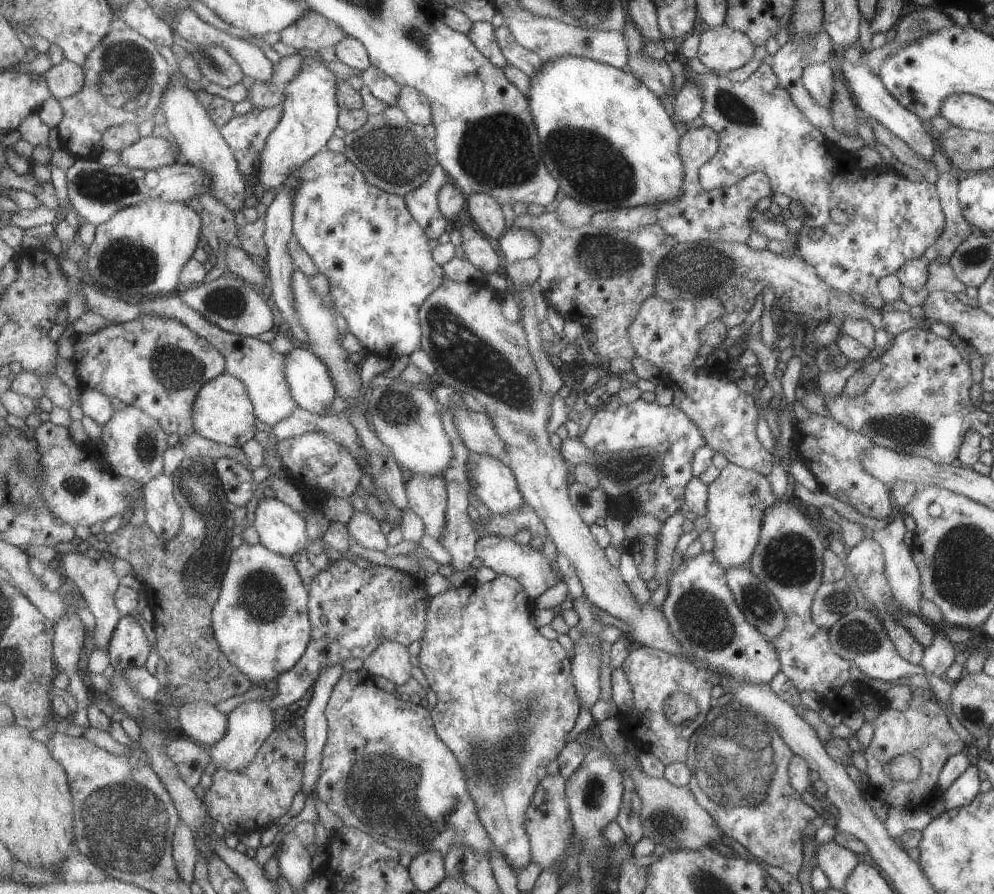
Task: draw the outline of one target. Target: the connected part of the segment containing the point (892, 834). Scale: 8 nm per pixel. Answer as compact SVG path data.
M889 806L884 828L891 839L897 839L904 831L921 831L929 820L931 817L919 809Z

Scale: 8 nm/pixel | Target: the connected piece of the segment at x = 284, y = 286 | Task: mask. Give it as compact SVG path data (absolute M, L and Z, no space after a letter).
M289 178L284 186L277 190L274 201L268 206L266 219L266 234L265 241L268 247L268 261L266 263L267 274L269 278L269 286L272 290L272 295L276 305L278 306L282 317L287 321L289 329L292 331L293 336L299 341L307 343L310 340L310 335L300 322L299 314L296 310L294 289L293 289L293 276L296 272L296 266L293 263L293 258L287 250L289 240L295 239L294 237L294 203L292 198L292 191L300 186L300 181L295 178Z

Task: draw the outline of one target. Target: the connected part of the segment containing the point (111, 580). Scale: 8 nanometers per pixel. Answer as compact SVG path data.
M76 551L63 554L63 556L60 556L59 560L61 573L81 592L81 596L87 601L87 607L96 618L93 650L106 650L109 652L115 630L124 617L119 611L115 601L115 594L120 588L120 578L115 574L113 564L103 557L99 560L91 560L89 556L85 556L85 554Z

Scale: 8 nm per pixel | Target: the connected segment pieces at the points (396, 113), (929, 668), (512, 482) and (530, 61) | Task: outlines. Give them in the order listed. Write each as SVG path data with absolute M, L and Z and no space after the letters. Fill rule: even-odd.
M389 106L384 114L371 115L367 123L344 138L345 154L351 162L360 168L368 182L393 195L405 197L418 190L431 178L435 166L438 166L438 147L436 140L429 138L423 125L414 124L400 107Z
M937 626L933 627L933 639L931 644L924 648L924 654L919 665L923 667L927 674L939 676L954 664L956 653L953 650L952 642L941 633L935 633Z
M472 452L468 463L468 474L472 489L475 490L476 495L490 510L491 514L517 513L524 503L527 504L512 468L498 459Z
M505 24L496 29L496 36L505 57L512 66L523 70L531 79L542 72L546 63L535 52L517 42L513 32Z

